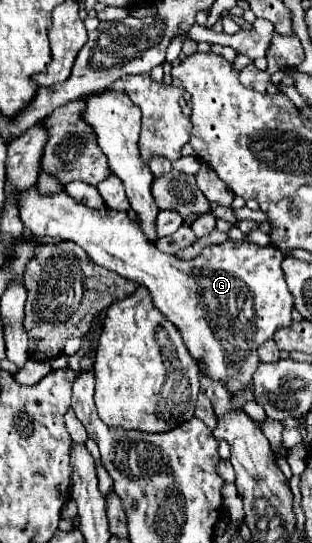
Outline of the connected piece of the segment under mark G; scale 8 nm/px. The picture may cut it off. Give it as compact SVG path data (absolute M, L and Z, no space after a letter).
M36 186L22 192L20 196L20 218L28 232L32 232L36 238L62 238L72 240L78 246L86 250L86 254L92 258L94 264L112 270L128 280L134 280L142 286L146 286L152 294L152 300L156 308L178 328L182 334L182 340L192 354L192 358L206 364L206 370L212 378L224 380L232 394L238 394L244 386L250 386L252 374L258 366L258 346L262 346L268 338L274 336L276 328L290 326L292 316L290 310L294 306L292 294L286 286L284 272L280 268L284 254L274 246L258 246L252 242L236 242L228 240L218 246L206 246L202 254L198 254L194 260L178 260L176 256L168 256L160 252L148 238L144 238L140 226L136 220L132 220L126 212L116 210L92 210L84 204L78 204L70 194L60 192L52 196L42 196Z

